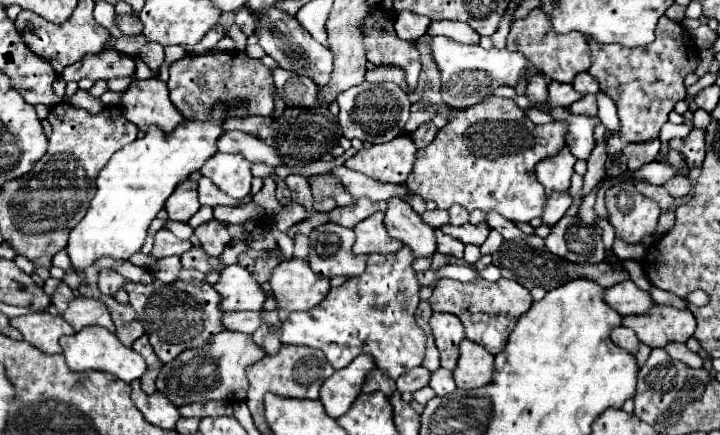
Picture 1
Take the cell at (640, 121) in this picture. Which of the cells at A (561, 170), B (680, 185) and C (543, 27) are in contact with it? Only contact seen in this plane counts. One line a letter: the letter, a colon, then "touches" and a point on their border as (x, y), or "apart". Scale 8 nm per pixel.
A: apart
B: apart
C: touches (590, 54)

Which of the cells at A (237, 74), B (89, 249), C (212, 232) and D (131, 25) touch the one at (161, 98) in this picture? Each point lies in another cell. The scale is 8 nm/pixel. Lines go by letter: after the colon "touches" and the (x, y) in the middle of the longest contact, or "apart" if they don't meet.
A: touches (173, 103)
B: touches (162, 130)
C: apart
D: apart

